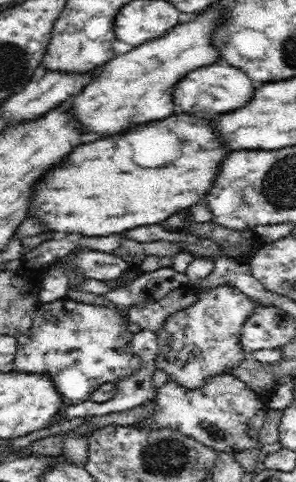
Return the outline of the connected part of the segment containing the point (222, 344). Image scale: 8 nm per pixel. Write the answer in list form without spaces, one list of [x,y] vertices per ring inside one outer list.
[[[221,285],[207,290],[196,290],[197,301],[182,311],[171,315],[161,329],[155,331],[159,344],[155,357],[155,369],[165,372],[170,380],[186,389],[201,389],[211,376],[229,374],[230,371],[241,363],[246,357],[240,344],[241,332],[245,321],[256,313],[257,302],[239,289]]]

